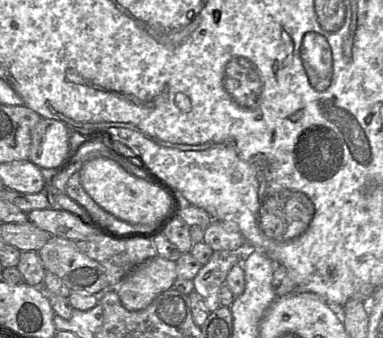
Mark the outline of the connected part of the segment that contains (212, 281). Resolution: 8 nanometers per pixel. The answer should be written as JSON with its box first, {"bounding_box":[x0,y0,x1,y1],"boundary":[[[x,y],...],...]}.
{"bounding_box":[193,249,245,312],"boundary":[[[245,249],[214,251],[193,279],[194,290],[203,298],[209,312],[221,306],[220,287],[235,264],[242,263]]]}

